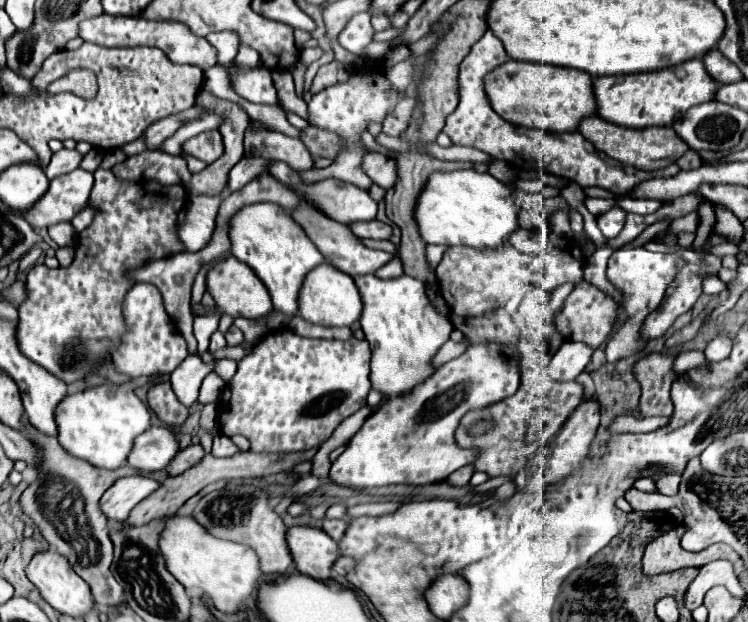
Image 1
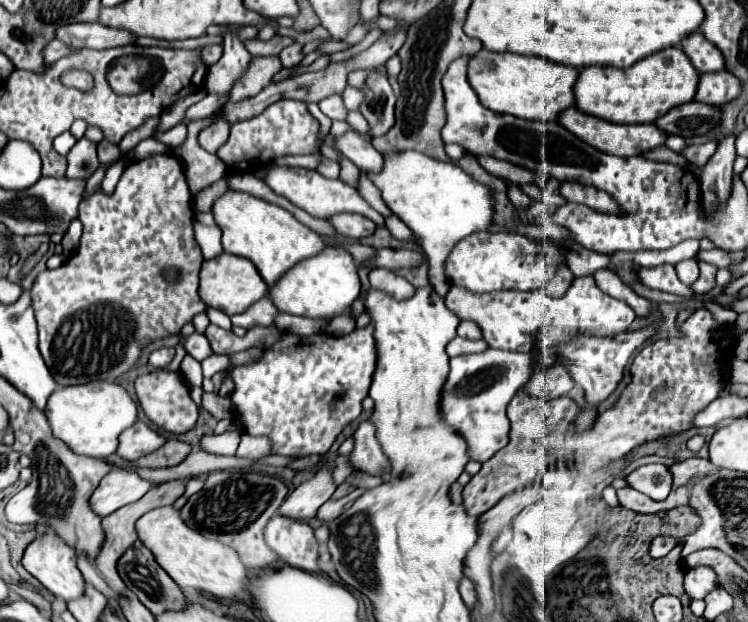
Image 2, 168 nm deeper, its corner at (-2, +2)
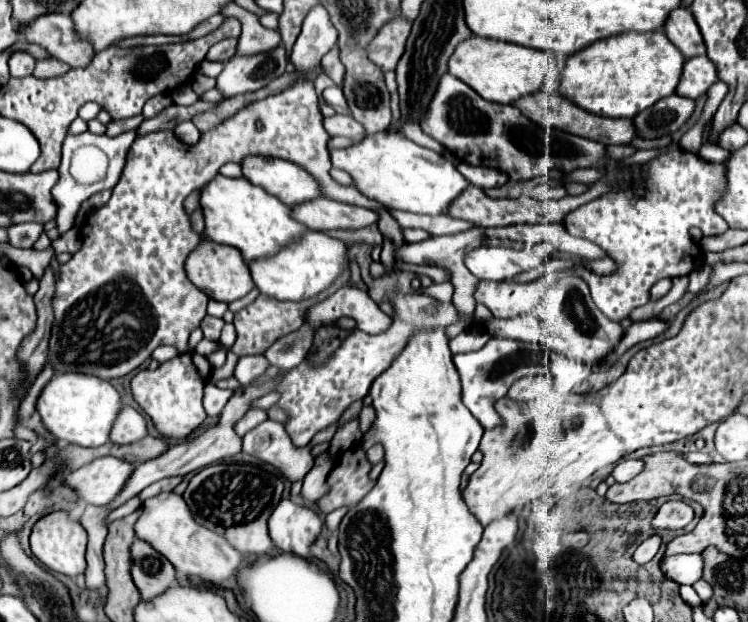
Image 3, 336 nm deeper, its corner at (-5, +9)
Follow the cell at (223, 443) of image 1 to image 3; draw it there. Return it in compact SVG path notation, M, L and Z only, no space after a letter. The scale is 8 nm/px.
M273 419L259 423L243 437L243 451L279 467L291 481L303 479L315 465L309 453L311 447L293 447L283 425Z

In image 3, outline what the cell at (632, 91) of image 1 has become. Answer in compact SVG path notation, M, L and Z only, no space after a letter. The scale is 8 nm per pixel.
M663 31L649 35L617 35L613 39L601 39L601 43L567 57L559 93L595 115L635 117L659 99L675 93L683 65L685 57L669 43Z

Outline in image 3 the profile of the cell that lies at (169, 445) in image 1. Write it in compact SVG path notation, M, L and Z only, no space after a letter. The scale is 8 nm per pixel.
M123 407L109 439L117 445L129 445L145 439L147 435L147 421L143 419L143 415L133 407Z

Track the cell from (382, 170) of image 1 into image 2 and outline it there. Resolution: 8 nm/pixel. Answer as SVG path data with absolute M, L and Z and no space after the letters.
M348 130L342 136L336 136L334 146L340 154L346 154L362 172L376 172L382 168L382 154L370 146L370 140L356 130Z

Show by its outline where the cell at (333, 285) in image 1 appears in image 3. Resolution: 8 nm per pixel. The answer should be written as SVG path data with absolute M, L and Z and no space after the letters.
M309 231L309 235L305 235L305 239L297 243L297 247L285 247L285 251L281 251L281 255L275 255L273 259L249 263L249 271L257 289L263 295L281 301L303 301L317 297L319 293L327 291L347 269L349 269L349 247L339 239L333 239L317 231Z

